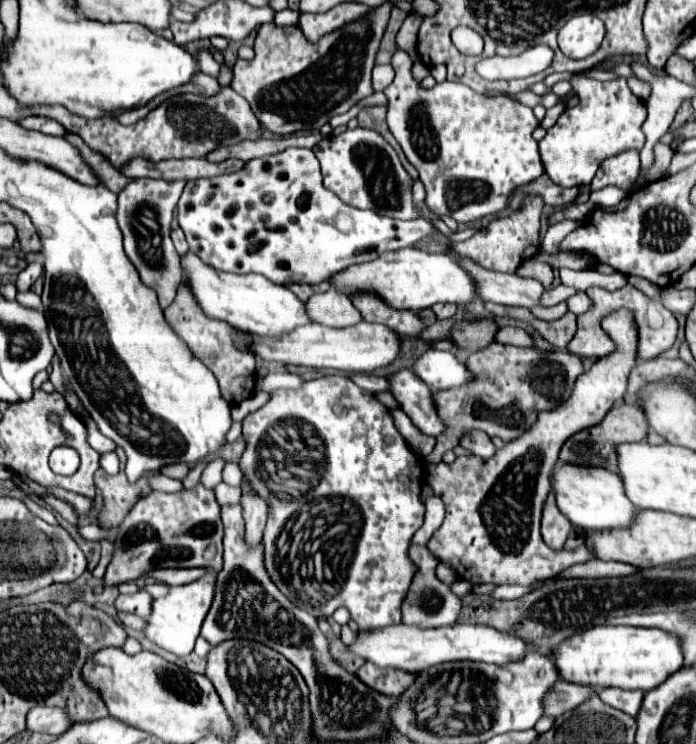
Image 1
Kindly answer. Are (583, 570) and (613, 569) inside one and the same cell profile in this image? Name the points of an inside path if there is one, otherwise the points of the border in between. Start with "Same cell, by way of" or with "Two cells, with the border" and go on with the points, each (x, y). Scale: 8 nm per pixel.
Same cell, by way of (598, 569)

